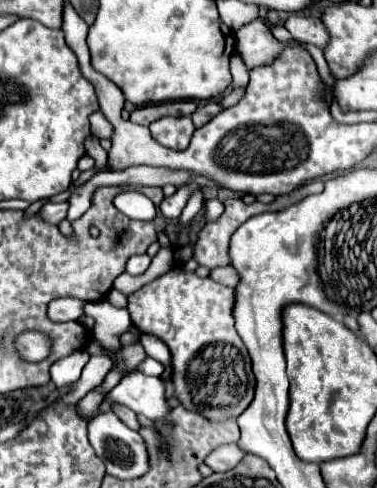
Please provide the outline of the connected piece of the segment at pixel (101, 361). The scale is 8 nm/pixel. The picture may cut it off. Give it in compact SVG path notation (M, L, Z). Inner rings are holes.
M93 354L87 362L87 366L83 368L81 380L73 386L73 394L59 398L57 402L65 402L65 404L77 404L89 390L93 390L95 386L99 386L105 378L105 374L111 368L111 358L103 356L103 354Z

